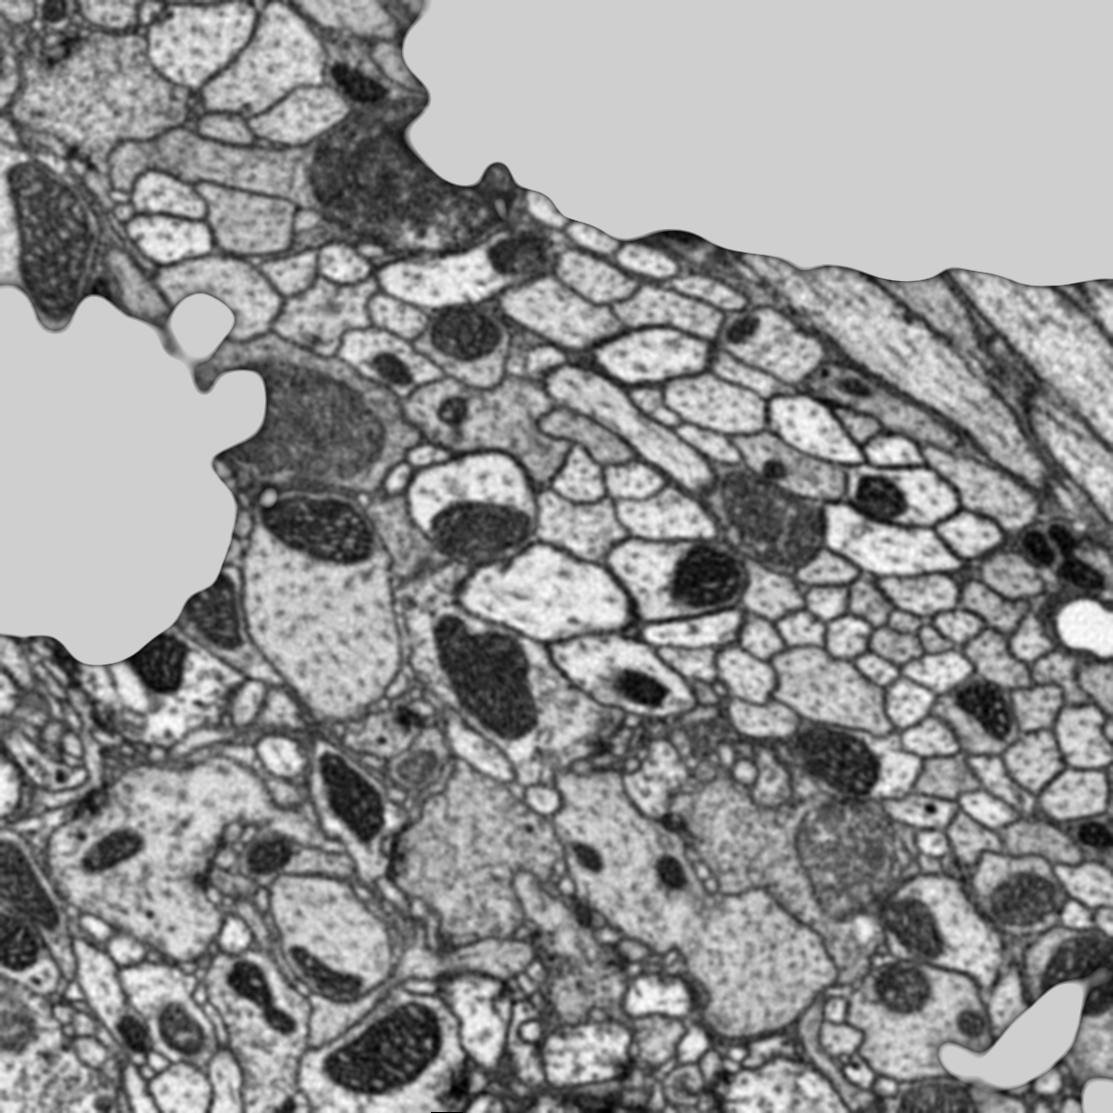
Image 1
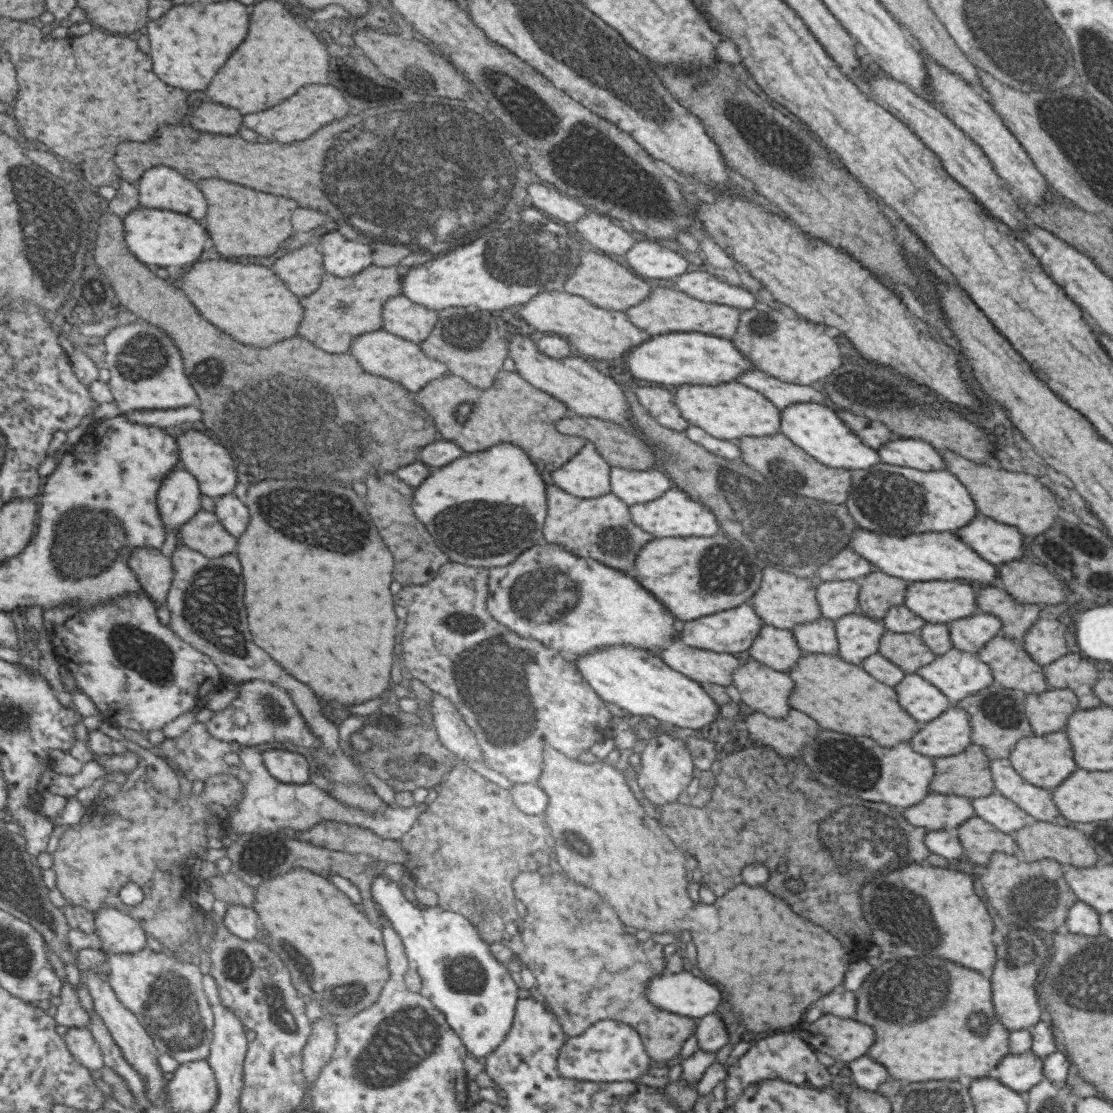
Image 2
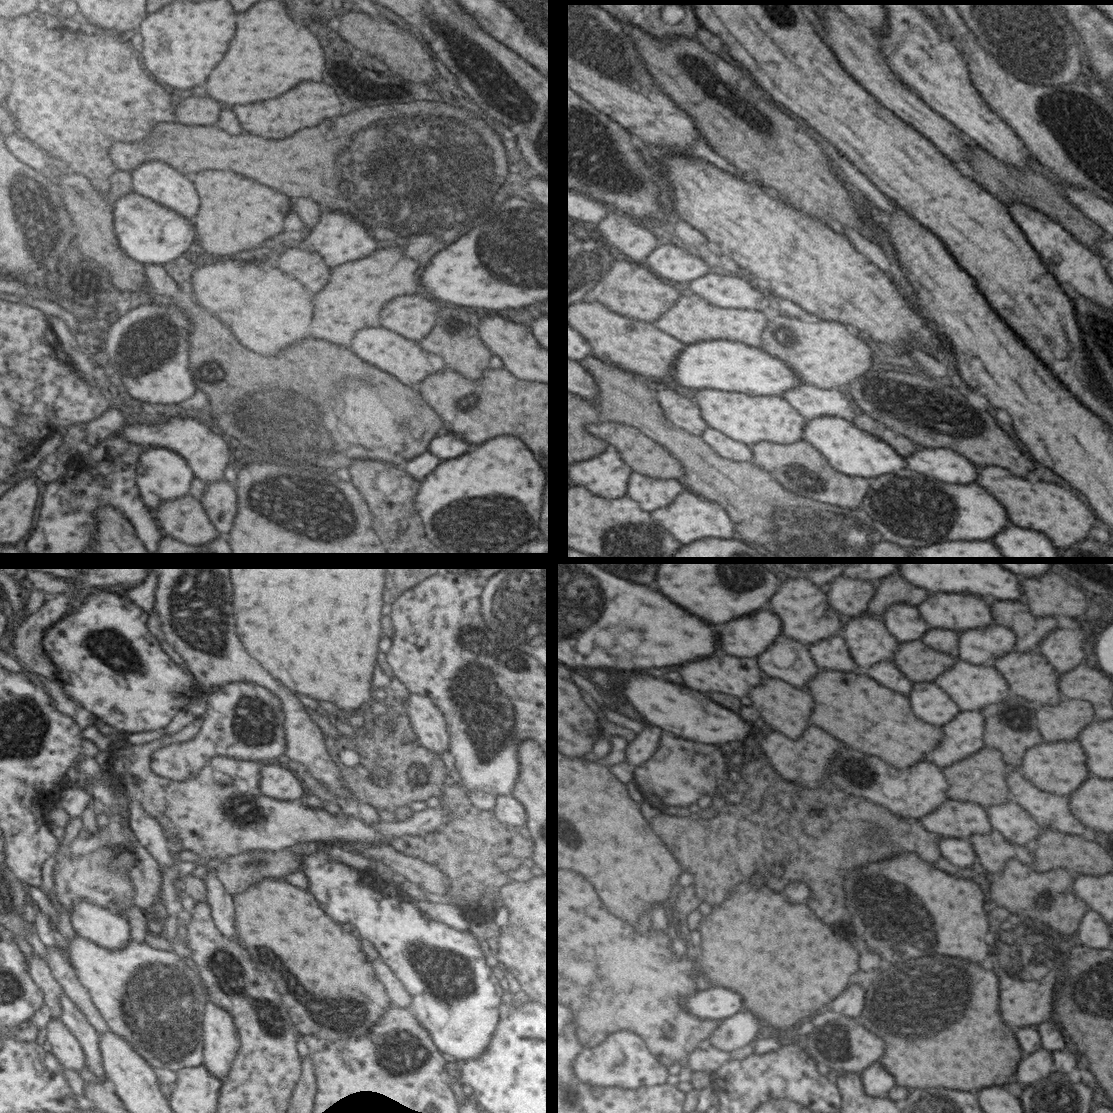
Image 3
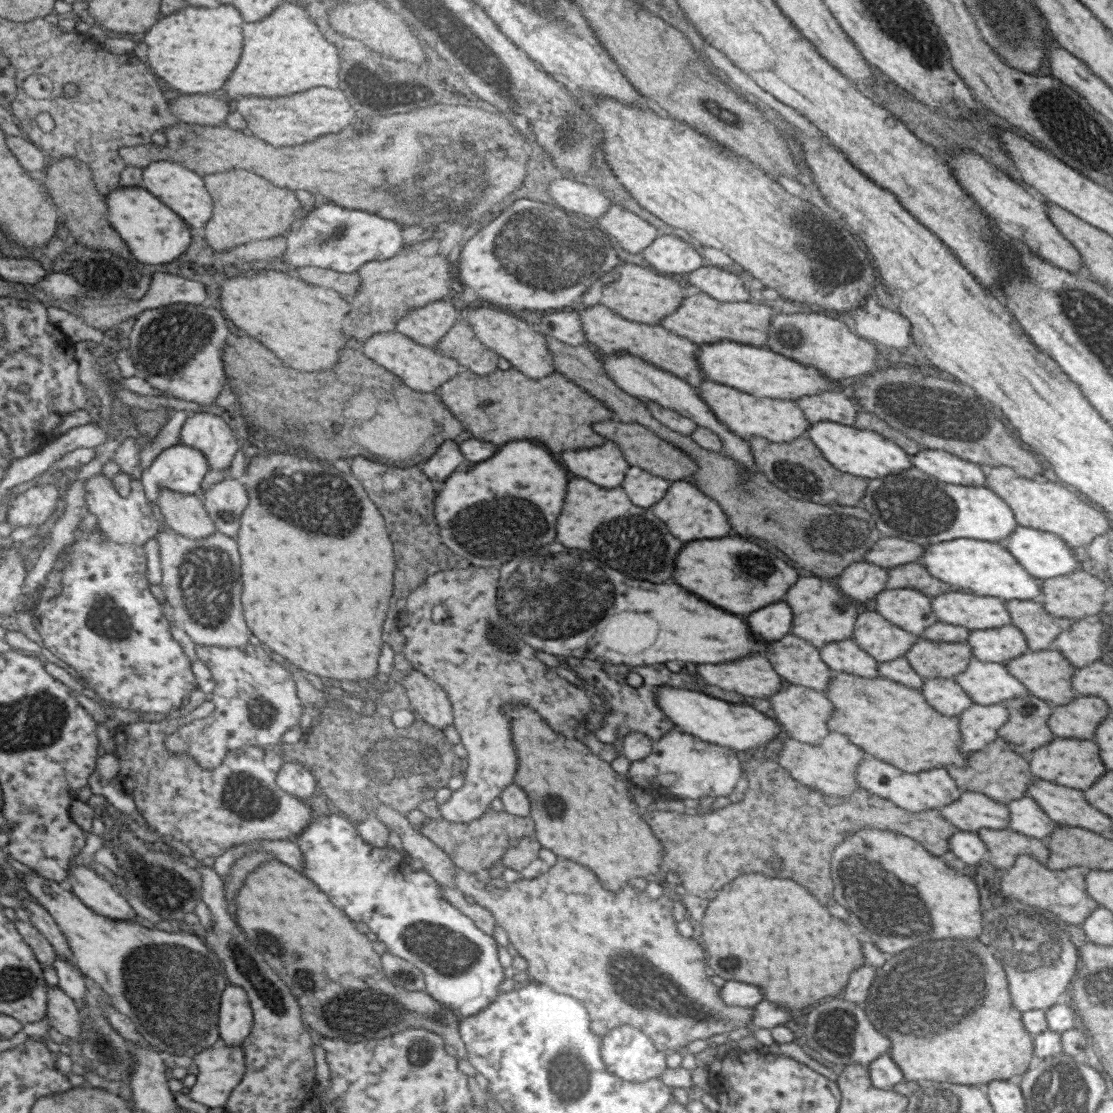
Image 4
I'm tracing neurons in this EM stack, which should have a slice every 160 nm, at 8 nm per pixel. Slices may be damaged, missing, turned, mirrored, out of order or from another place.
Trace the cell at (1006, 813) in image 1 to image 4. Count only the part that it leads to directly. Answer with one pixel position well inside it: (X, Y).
(1025, 817)

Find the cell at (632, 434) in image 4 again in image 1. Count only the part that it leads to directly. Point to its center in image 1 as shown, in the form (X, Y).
(607, 449)

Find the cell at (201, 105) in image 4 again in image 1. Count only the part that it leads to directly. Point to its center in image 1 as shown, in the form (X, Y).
(229, 128)

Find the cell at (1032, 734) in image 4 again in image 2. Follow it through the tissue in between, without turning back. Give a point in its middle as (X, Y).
(997, 718)

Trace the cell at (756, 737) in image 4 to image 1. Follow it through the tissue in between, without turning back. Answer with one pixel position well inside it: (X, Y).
(614, 670)

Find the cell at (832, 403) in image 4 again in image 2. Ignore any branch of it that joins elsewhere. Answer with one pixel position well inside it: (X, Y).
(781, 394)

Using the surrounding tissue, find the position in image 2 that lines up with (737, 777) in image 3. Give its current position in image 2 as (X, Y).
(736, 770)

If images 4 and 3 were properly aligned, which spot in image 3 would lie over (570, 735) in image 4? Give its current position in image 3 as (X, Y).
(571, 742)

